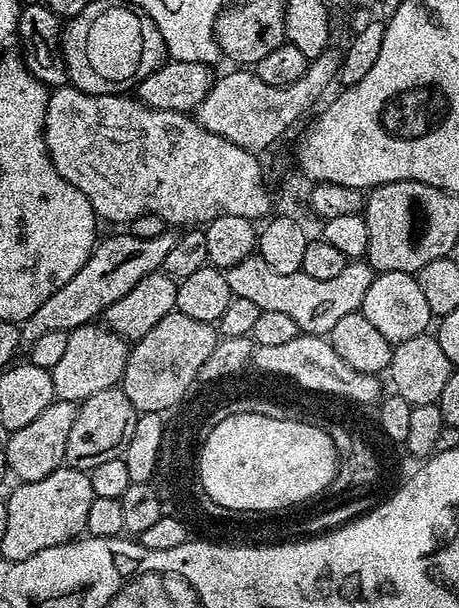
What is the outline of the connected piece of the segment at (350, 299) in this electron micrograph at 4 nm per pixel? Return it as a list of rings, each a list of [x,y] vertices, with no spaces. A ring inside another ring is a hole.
[[[254,252],[233,265],[225,275],[234,297],[251,300],[251,304],[261,311],[283,312],[291,316],[300,333],[325,336],[331,328],[335,328],[335,324],[339,324],[342,316],[351,316],[360,311],[363,296],[367,296],[367,288],[371,288],[375,271],[368,261],[349,260],[339,276],[331,280],[315,280],[301,272],[275,272],[275,268],[268,266],[267,260]]]

